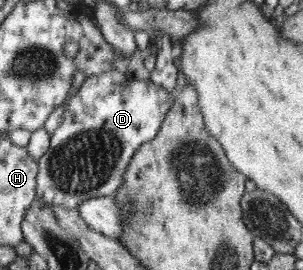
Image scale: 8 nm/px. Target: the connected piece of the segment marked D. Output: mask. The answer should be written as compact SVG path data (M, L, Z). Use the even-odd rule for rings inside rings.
M117 70L84 80L78 92L68 99L62 121L51 134L48 150L38 161L38 202L79 210L80 203L88 199L112 197L120 190L135 152L159 134L161 124L175 103L176 93L170 93L150 81L136 80L131 74L123 77Z

